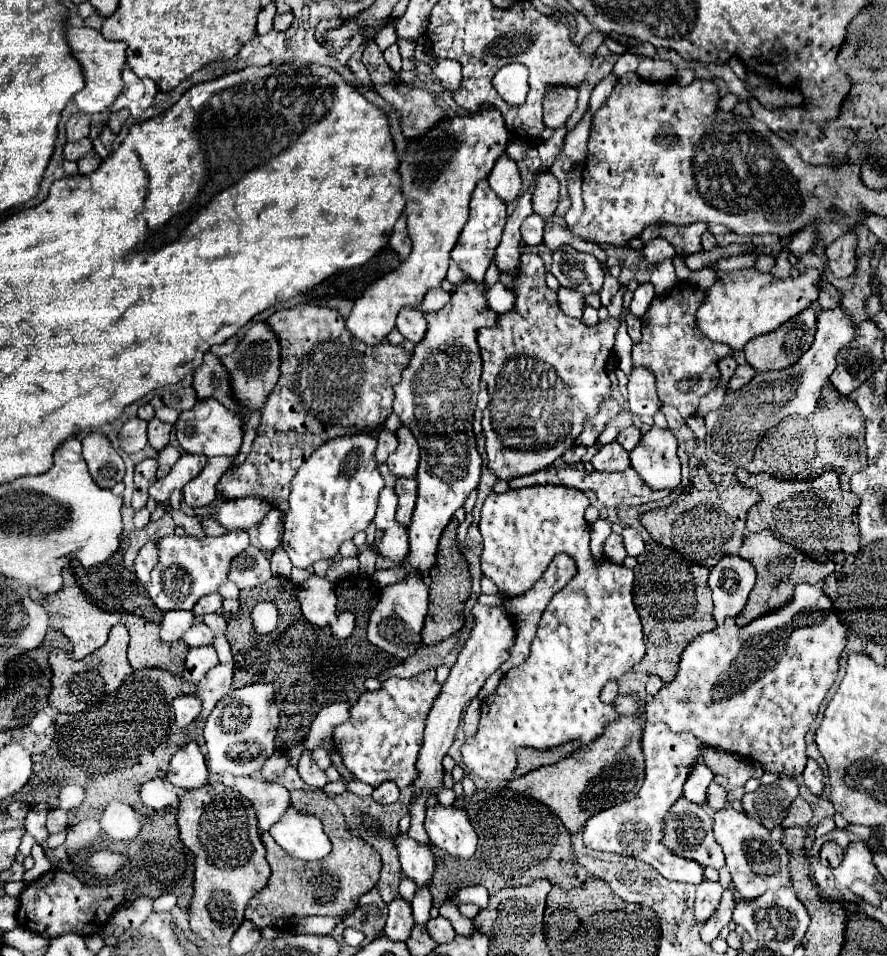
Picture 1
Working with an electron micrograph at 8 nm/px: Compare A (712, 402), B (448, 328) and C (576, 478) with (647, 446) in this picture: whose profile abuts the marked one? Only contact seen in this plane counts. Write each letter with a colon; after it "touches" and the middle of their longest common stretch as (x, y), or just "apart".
A: apart
B: apart
C: touches (646, 483)

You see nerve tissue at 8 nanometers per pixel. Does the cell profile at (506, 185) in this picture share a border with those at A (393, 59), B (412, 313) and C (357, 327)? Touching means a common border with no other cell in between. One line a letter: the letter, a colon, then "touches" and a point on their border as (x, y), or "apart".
A: apart
B: apart
C: touches (494, 164)

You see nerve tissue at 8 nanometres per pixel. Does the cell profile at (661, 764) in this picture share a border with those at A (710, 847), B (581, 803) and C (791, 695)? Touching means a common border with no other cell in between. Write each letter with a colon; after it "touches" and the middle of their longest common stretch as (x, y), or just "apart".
A: touches (668, 848)
B: touches (638, 790)
C: touches (677, 731)

